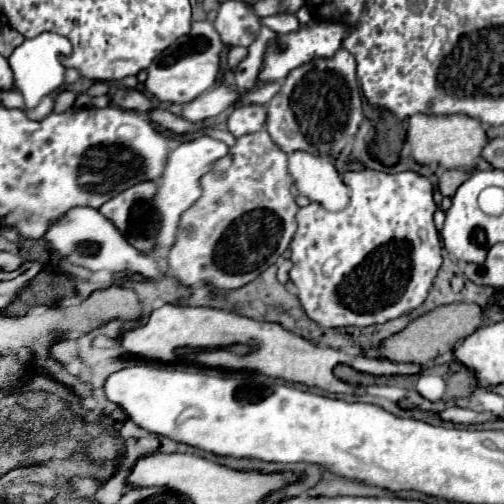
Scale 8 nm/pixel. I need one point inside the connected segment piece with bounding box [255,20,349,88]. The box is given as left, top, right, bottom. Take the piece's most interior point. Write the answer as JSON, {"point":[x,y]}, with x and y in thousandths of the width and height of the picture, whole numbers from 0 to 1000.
{"point":[621,79]}

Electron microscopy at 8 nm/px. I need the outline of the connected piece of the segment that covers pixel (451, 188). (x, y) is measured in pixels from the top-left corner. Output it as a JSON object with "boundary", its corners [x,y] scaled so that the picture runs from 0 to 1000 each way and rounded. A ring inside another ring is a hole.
{"boundary":[[[879,337],[875,353],[871,353],[871,381],[879,389],[899,389],[903,377],[911,373],[915,361],[923,361],[935,345],[927,337]]]}

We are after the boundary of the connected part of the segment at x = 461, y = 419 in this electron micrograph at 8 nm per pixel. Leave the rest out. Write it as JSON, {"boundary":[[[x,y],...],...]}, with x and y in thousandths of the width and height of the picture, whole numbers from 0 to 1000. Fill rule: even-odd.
{"boundary":[[[883,810],[871,817],[871,825],[879,833],[907,837],[907,841],[942,841],[942,837],[966,837],[966,833],[982,829],[982,821],[938,817],[938,813],[923,813],[923,810]]]}

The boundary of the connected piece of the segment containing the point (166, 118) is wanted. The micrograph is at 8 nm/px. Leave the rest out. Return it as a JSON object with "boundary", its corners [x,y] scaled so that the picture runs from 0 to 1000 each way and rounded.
{"boundary":[[[304,218],[300,222],[300,238],[312,242],[319,254],[339,258],[343,266],[367,266],[367,262],[387,258],[387,242],[355,234],[355,230],[347,230],[347,226],[331,222],[331,218]]]}

